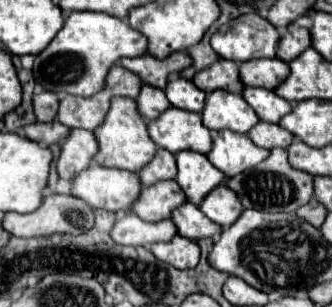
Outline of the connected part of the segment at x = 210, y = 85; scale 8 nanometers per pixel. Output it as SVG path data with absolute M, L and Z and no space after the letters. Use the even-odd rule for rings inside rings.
M218 60L210 68L198 72L194 78L194 84L204 92L226 90L232 94L242 94L244 90L244 84L238 72L238 64L232 60Z

